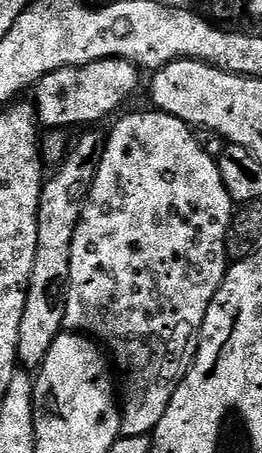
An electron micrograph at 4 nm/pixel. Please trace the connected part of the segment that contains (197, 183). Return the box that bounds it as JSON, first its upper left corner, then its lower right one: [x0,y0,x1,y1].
[64,110,234,437]

